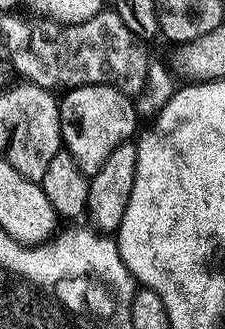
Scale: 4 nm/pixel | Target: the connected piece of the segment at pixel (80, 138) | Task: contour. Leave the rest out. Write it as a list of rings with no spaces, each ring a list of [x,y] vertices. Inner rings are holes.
[[[114,83],[66,89],[59,100],[59,121],[63,135],[62,147],[73,154],[77,166],[81,166],[81,170],[89,178],[95,176],[97,170],[101,170],[101,166],[105,164],[105,158],[109,158],[109,154],[117,146],[126,143],[137,130],[134,99]]]

